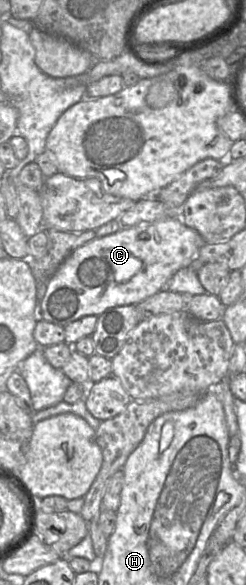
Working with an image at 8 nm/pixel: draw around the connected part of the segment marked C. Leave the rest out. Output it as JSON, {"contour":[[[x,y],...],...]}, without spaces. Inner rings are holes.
{"contour":[[[179,216],[141,222],[135,226],[122,227],[113,234],[96,237],[76,248],[51,276],[41,300],[41,318],[65,327],[84,316],[99,316],[112,307],[137,305],[164,288],[179,269],[189,267],[204,243],[200,234],[188,227]]]}

